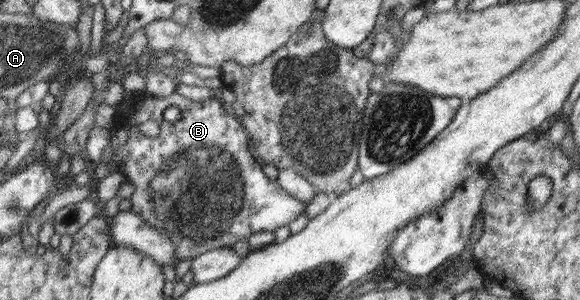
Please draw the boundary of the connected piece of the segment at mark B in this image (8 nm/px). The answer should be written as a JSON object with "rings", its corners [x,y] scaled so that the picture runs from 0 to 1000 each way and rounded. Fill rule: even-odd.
{"rings":[[[252,307],[243,310],[243,320],[236,327],[214,323],[212,337],[200,350],[200,390],[198,420],[216,420],[222,437],[222,457],[219,470],[205,493],[207,543],[205,577],[212,583],[216,603],[222,607],[233,623],[231,640],[226,647],[224,670],[228,677],[228,707],[241,717],[250,730],[252,743],[260,757],[272,763],[276,780],[290,790],[300,810],[303,873],[314,863],[334,860],[343,847],[374,830],[374,827],[398,827],[407,800],[428,797],[434,777],[443,773],[474,773],[481,757],[498,750],[502,737],[512,730],[516,717],[526,713],[528,683],[516,670],[510,657],[505,657],[500,643],[495,643],[474,600],[464,600],[464,590],[453,573],[452,553],[440,537],[441,517],[433,490],[431,460],[428,443],[421,433],[412,393],[391,357],[388,357],[383,337],[371,330],[369,323],[357,330],[355,337],[338,333],[331,337],[307,317],[305,307],[298,307],[297,317],[281,327],[267,327],[257,320]],[[291,357],[305,357],[312,370],[312,393],[305,407],[293,410],[281,393],[281,370]],[[253,403],[267,403],[274,417],[276,443],[269,457],[255,457],[240,433],[243,410],[253,410]]]}

